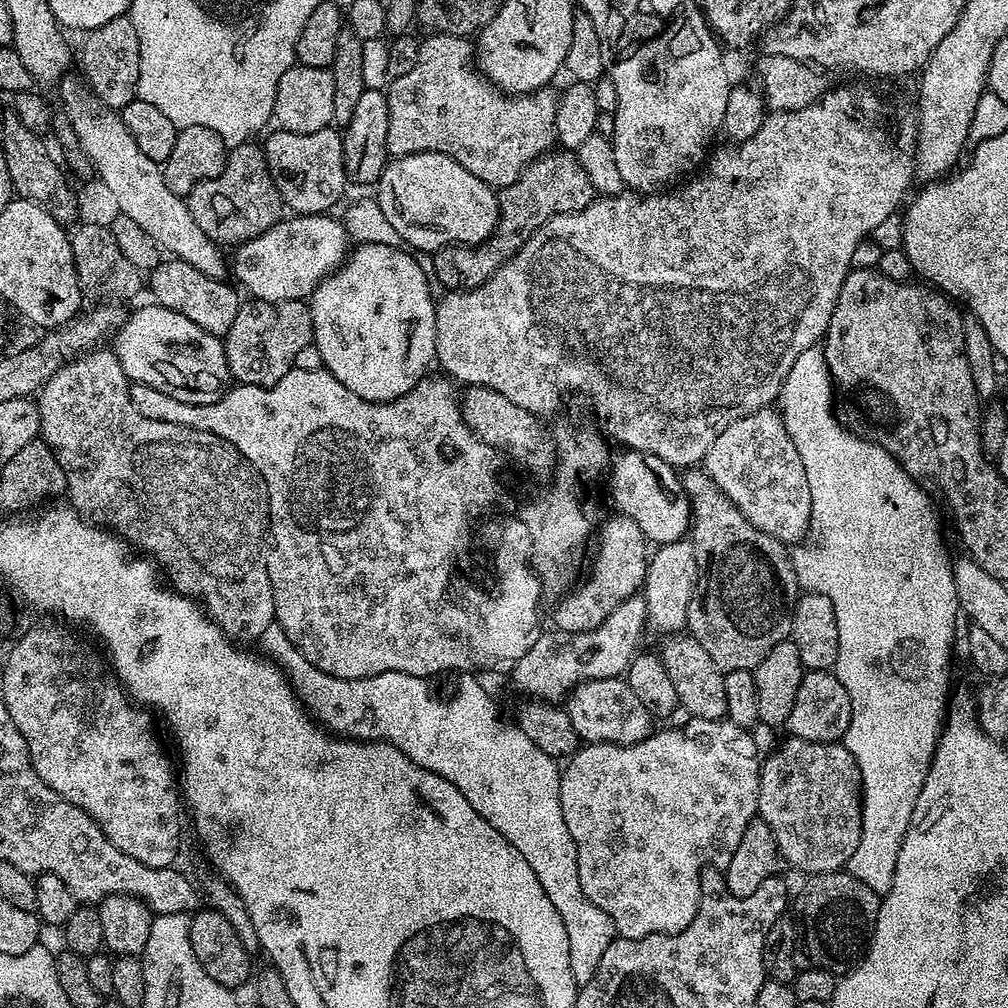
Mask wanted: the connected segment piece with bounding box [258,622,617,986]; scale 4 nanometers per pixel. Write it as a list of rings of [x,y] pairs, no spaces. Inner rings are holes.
[[[275,622],[262,630],[258,644],[264,647],[265,657],[283,668],[301,704],[327,731],[354,740],[384,740],[402,750],[402,754],[418,766],[446,778],[446,782],[454,782],[454,786],[462,790],[466,802],[470,802],[470,806],[474,806],[474,810],[478,810],[478,814],[482,814],[482,818],[486,818],[486,822],[490,822],[490,826],[494,826],[494,830],[498,830],[498,834],[502,834],[502,838],[506,838],[506,842],[526,858],[530,870],[534,870],[538,882],[542,882],[542,890],[546,890],[546,898],[550,898],[554,910],[562,914],[562,926],[566,926],[566,938],[570,938],[570,974],[574,974],[577,986],[590,982],[594,970],[598,970],[598,962],[602,962],[602,954],[606,954],[606,946],[610,946],[617,935],[610,914],[598,910],[598,906],[586,898],[582,882],[578,882],[578,850],[562,818],[561,769],[557,761],[538,750],[538,746],[534,746],[534,742],[530,742],[515,723],[504,724],[491,694],[479,684],[481,681],[475,675],[461,675],[452,696],[443,700],[423,676],[383,672],[357,680],[334,678],[306,659],[306,654],[286,638],[286,630]]]

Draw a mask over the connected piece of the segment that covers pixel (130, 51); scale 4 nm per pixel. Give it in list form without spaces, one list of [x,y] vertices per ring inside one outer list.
[[[125,14],[118,18],[110,18],[106,26],[98,26],[94,31],[87,33],[83,37],[84,45],[78,48],[78,68],[82,73],[93,94],[100,99],[105,106],[113,110],[125,108],[128,103],[137,99],[136,91],[138,90],[138,70],[140,69],[140,39],[138,30],[134,30],[134,22],[131,15]]]

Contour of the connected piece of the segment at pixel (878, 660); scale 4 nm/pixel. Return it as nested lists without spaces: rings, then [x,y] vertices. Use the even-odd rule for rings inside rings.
[[[813,346],[808,348],[802,354],[798,354],[798,359],[794,361],[794,366],[790,366],[790,374],[786,374],[784,384],[780,388],[778,397],[778,411],[782,422],[786,426],[786,434],[790,434],[790,442],[794,442],[794,450],[798,452],[802,460],[802,470],[806,472],[806,486],[810,492],[810,514],[812,515],[812,523],[810,531],[803,542],[797,543],[791,549],[792,569],[796,575],[796,580],[800,583],[801,589],[808,592],[820,592],[826,598],[830,598],[830,602],[834,606],[834,622],[838,622],[838,658],[836,659],[836,667],[834,669],[838,682],[842,682],[842,686],[846,686],[846,694],[850,694],[850,726],[846,730],[843,738],[844,747],[850,750],[850,754],[854,754],[854,762],[858,762],[858,770],[860,771],[860,805],[862,806],[862,838],[858,838],[858,850],[854,850],[854,854],[850,854],[846,871],[854,878],[858,878],[858,882],[862,882],[866,886],[870,886],[870,890],[874,890],[878,894],[883,894],[890,890],[890,882],[894,882],[894,866],[898,866],[898,850],[902,850],[902,838],[906,834],[906,830],[910,826],[910,814],[914,810],[914,802],[918,802],[918,794],[922,794],[922,782],[926,782],[926,774],[930,768],[932,761],[932,751],[936,748],[936,743],[940,741],[940,733],[946,724],[946,705],[950,699],[950,691],[948,692],[948,667],[952,664],[952,639],[956,636],[956,616],[960,612],[960,603],[956,601],[956,587],[954,586],[954,578],[950,567],[950,559],[944,553],[944,540],[940,537],[940,520],[936,517],[934,509],[928,505],[927,496],[919,489],[921,488],[917,481],[907,476],[904,467],[893,458],[885,448],[876,443],[871,438],[865,438],[863,435],[857,434],[855,431],[847,432],[842,425],[836,421],[836,416],[832,413],[832,396],[834,400],[834,385],[832,383],[832,375],[828,372],[828,367],[824,361],[824,353],[819,347]]]

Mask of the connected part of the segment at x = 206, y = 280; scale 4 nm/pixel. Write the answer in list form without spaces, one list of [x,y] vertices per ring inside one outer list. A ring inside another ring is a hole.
[[[175,258],[161,259],[159,266],[151,269],[149,276],[152,277],[149,280],[147,277],[146,288],[152,291],[151,299],[155,303],[161,304],[166,310],[174,310],[174,314],[190,318],[194,326],[202,326],[202,330],[215,336],[222,338],[230,330],[242,303],[241,293],[231,283],[228,285],[224,284],[223,279],[210,278],[202,274],[202,270],[194,270],[194,266],[185,260]]]

